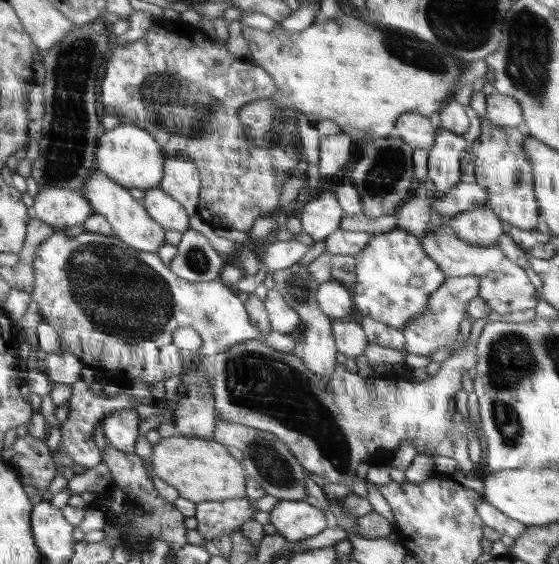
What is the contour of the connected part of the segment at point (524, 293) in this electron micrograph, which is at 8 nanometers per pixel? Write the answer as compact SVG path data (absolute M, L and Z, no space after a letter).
M443 217L443 219L443 224L434 231L427 226L425 235L429 239L420 240L419 244L424 253L439 265L446 277L475 275L479 279L477 295L484 298L492 313L498 313L498 315L524 311L536 306L540 293L528 279L524 268L505 256L499 244L488 247L470 245L462 241L451 228L451 218Z

